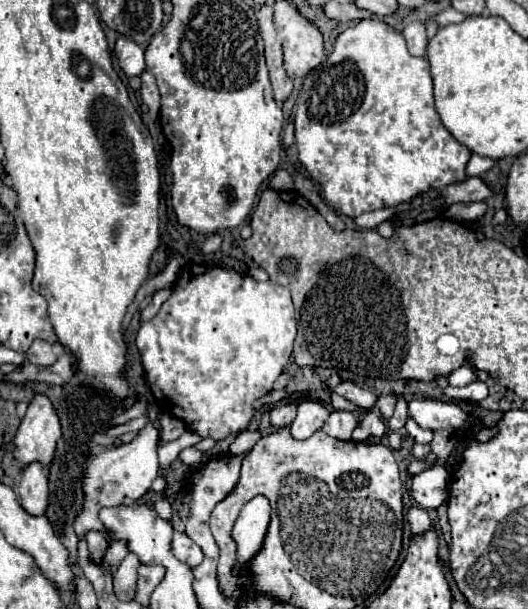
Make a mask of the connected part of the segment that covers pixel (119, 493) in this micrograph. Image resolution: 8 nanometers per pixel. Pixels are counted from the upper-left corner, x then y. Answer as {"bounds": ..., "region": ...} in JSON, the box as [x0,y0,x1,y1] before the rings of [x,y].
{"bounds":[74,407,160,537],"region":[[[150,407],[148,417],[150,421],[144,425],[144,429],[138,431],[138,435],[130,443],[108,449],[86,463],[84,477],[82,477],[84,501],[82,501],[82,509],[78,517],[74,519],[74,531],[78,537],[86,535],[90,529],[104,533],[104,525],[98,519],[98,511],[102,507],[122,505],[124,499],[130,499],[130,501],[140,499],[150,489],[152,481],[156,479],[158,475],[158,453],[156,451],[158,451],[158,441],[160,441],[160,429],[154,427],[154,419],[160,417],[160,409]]]}

